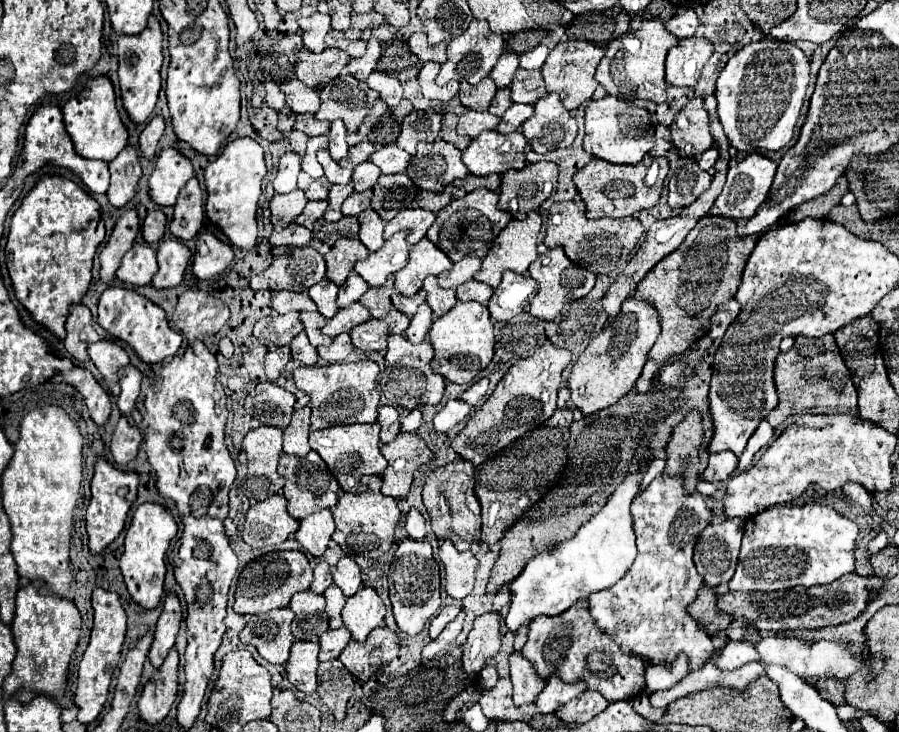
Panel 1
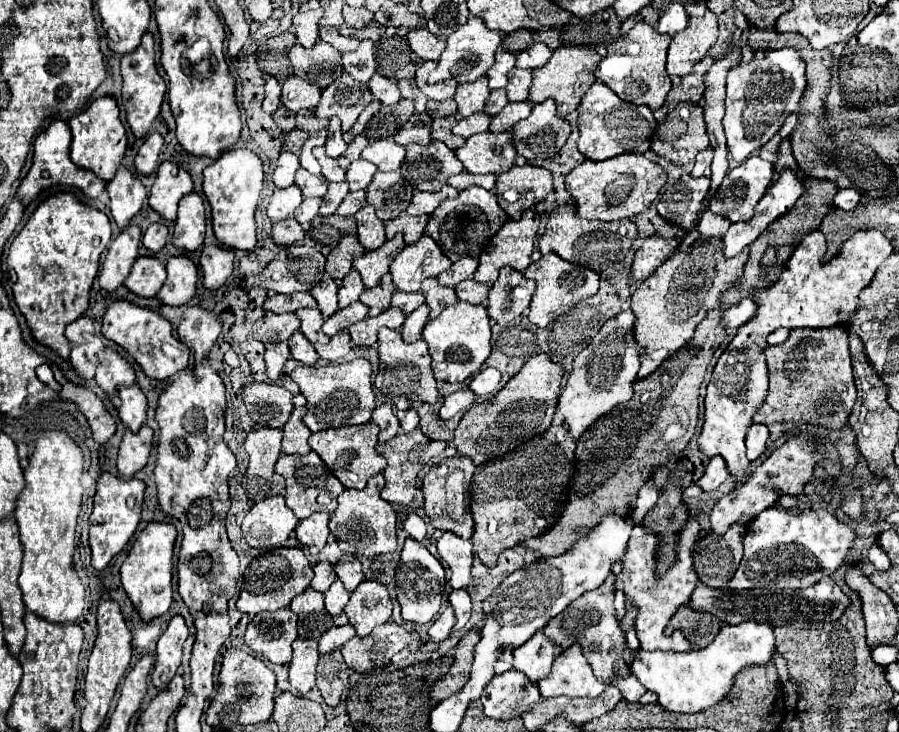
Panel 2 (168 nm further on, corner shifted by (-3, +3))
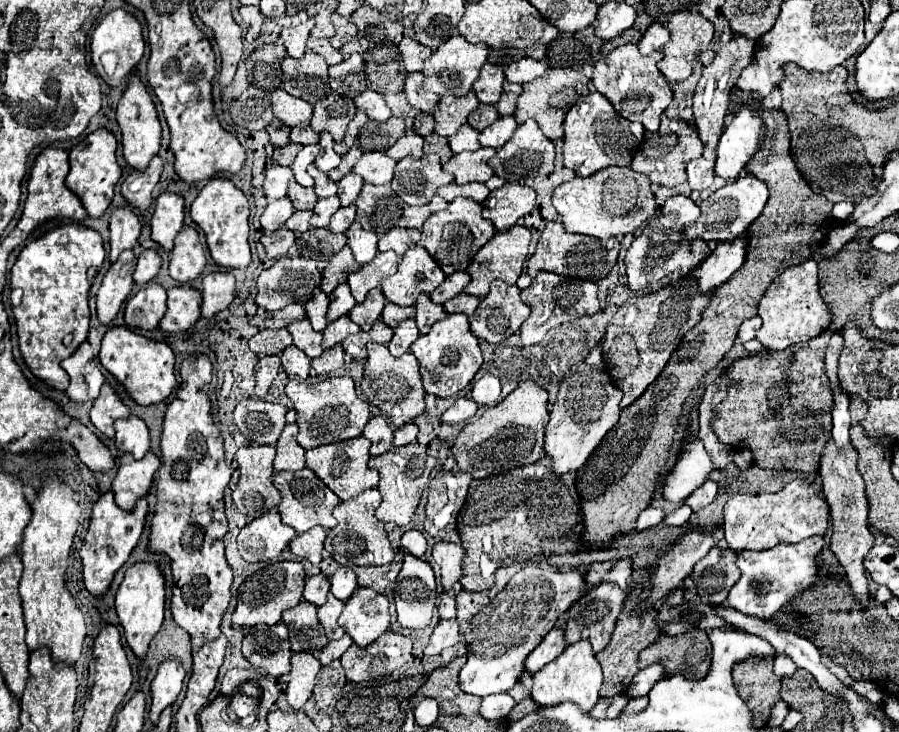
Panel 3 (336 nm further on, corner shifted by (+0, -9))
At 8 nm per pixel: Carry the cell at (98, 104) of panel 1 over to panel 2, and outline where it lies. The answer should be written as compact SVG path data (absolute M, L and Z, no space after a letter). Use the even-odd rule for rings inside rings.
M103 95L95 99L87 109L83 109L81 113L69 119L69 127L73 133L73 141L71 141L73 163L97 173L103 181L111 181L127 149L127 135L119 119L119 109L117 109L115 99L111 95Z

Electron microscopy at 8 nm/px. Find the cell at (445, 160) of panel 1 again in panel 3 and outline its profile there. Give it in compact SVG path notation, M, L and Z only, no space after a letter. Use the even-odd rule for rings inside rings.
M430 153L422 159L406 157L396 163L392 189L408 205L426 205L442 185L454 181L454 175L442 171L438 155Z

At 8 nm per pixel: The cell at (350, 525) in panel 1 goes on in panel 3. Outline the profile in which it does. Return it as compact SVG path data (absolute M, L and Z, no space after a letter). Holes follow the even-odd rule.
M368 489L358 497L352 497L350 501L342 501L334 507L334 517L338 525L328 531L328 537L324 541L324 549L340 563L348 567L376 567L376 565L388 565L394 559L394 551L390 547L390 541L386 537L384 523L374 517L374 511L380 505L380 493L378 489Z

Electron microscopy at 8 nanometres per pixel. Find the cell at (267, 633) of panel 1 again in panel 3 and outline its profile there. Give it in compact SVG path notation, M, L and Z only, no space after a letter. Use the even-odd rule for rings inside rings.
M280 621L276 625L254 625L246 631L242 641L242 655L250 665L268 671L272 677L290 671L290 641L288 627Z

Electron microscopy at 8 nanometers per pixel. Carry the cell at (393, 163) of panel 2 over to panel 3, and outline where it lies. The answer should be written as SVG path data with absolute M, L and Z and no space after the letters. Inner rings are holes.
M370 151L370 153L364 153L356 161L356 165L354 165L352 171L358 173L366 183L384 185L384 183L392 181L394 165L396 165L396 161L390 159L388 155L384 155L380 151Z

